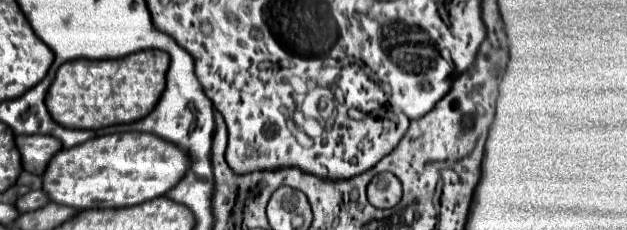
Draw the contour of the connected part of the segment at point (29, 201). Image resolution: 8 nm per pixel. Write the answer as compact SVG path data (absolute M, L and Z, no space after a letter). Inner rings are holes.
M34 190L34 192L28 192L28 194L24 194L24 196L20 196L16 200L16 210L20 214L34 212L34 210L42 208L44 204L48 204L48 198L44 198L44 192L42 190Z

